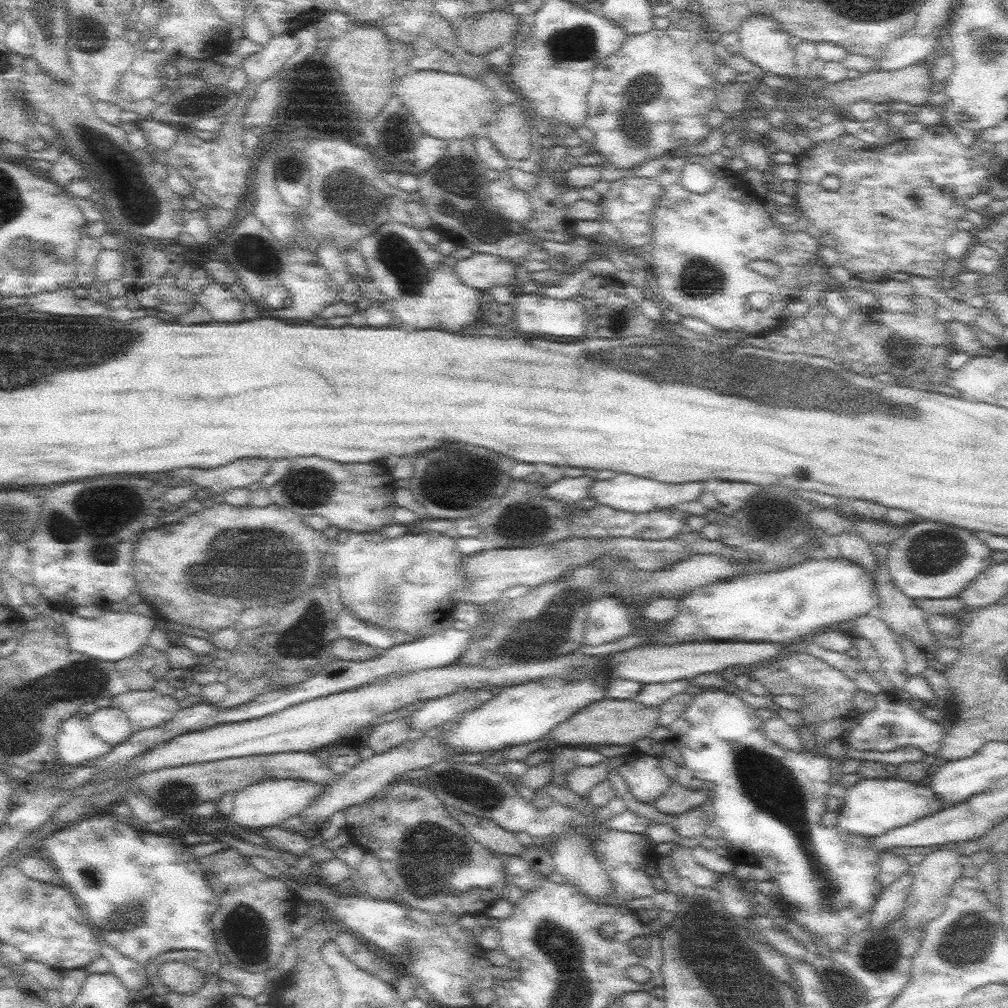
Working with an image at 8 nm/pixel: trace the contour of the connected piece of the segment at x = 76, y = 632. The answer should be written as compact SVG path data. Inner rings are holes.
M60 610L68 637L69 649L77 653L87 654L89 657L101 661L116 662L123 658L131 657L144 645L148 645L148 638L152 630L157 628L158 618L142 616L134 612L111 612L106 610L98 618L82 618L76 612Z

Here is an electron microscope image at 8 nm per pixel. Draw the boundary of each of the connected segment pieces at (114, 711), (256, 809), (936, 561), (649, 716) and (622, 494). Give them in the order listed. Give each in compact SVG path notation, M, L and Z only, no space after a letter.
M99 708L88 717L92 730L112 746L124 742L133 733L128 715L120 708Z
M263 780L247 786L236 796L233 810L228 817L244 829L259 830L266 826L281 826L288 818L302 814L325 791L325 787L307 780Z
M918 519L910 523L910 528L904 532L902 538L898 538L889 545L886 562L892 580L906 596L915 600L916 598L942 599L958 597L979 574L982 574L993 563L990 554L992 554L990 546L966 528Z
M604 697L589 704L558 725L546 736L553 739L558 746L594 747L594 745L626 746L634 745L637 740L646 738L659 726L659 707L649 707L634 699L611 699Z
M618 473L612 480L597 480L590 490L590 499L596 500L598 505L612 507L612 509L636 514L647 513L652 510L664 510L685 502L699 501L702 492L708 488L708 482L688 482L683 484L665 484L652 478L642 478L634 474Z

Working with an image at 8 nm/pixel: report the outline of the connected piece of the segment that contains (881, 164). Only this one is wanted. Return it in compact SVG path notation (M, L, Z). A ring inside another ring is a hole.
M941 123L936 126L926 126L924 134L917 139L898 138L894 142L884 147L876 146L873 148L865 148L860 150L850 150L845 146L836 145L832 140L819 142L811 149L802 150L800 154L796 155L796 164L798 165L800 176L797 180L797 193L794 196L797 199L798 206L802 209L804 214L804 222L807 225L807 231L815 236L821 244L822 232L832 234L836 240L836 247L839 253L838 264L846 268L852 276L862 280L872 282L886 282L892 278L892 274L906 273L911 277L922 276L924 278L938 277L943 270L951 263L949 256L945 251L945 242L956 232L956 224L960 220L965 219L969 209L966 207L966 200L971 196L980 194L980 192L989 192L990 177L991 177L991 162L995 155L995 146L990 142L984 142L978 137L970 147L966 147L960 143L956 132L949 126L944 126ZM826 176L837 176L840 180L840 188L838 190L826 190L822 185L822 178Z

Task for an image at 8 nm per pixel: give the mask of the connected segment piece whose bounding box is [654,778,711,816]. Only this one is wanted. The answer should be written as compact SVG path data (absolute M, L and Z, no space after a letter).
M678 779L671 781L670 788L662 797L655 800L654 806L663 814L679 815L688 812L698 806L705 806L709 803L709 784L704 784L700 788L685 788Z

